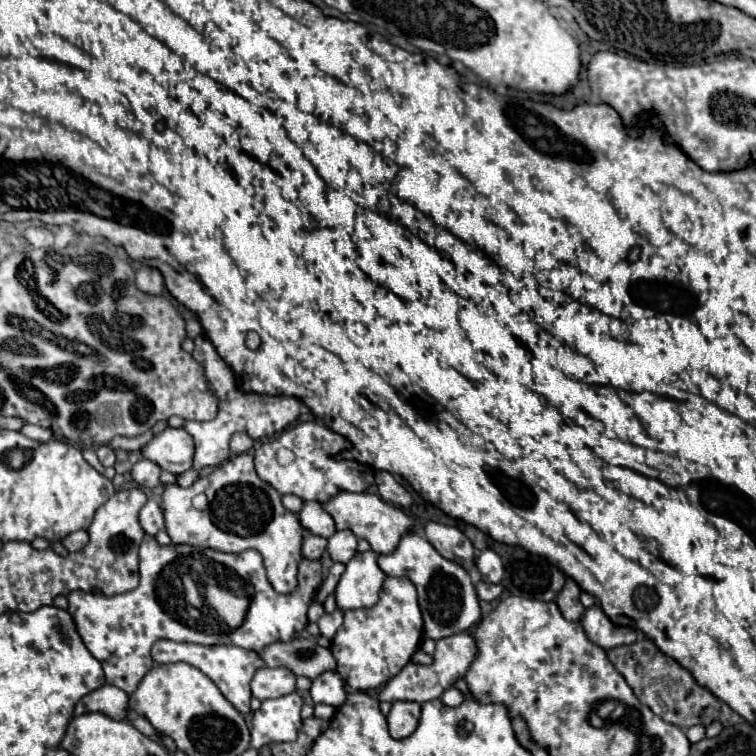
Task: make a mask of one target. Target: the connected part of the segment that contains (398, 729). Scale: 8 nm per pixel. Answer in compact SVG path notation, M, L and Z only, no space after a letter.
M394 702L392 710L388 714L390 736L396 738L396 740L408 738L416 730L418 718L420 718L420 704L414 704L414 702Z

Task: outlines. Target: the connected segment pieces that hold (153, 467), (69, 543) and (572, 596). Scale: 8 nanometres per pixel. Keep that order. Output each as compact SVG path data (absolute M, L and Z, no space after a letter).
M140 460L132 468L132 478L136 484L144 488L156 488L160 486L160 472L162 468L150 460Z
M78 530L78 532L72 532L68 534L62 544L68 548L68 552L78 552L82 550L86 544L88 544L88 532L86 530Z
M568 578L566 586L562 588L562 592L556 598L556 604L558 604L562 616L566 616L566 620L580 620L582 618L584 606L578 596L580 596L580 586L572 578Z

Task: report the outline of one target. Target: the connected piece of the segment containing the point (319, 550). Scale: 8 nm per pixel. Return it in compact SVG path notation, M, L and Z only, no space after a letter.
M306 534L304 536L304 544L302 544L304 558L320 560L324 550L326 550L326 538L320 538L320 536L314 536L314 534Z

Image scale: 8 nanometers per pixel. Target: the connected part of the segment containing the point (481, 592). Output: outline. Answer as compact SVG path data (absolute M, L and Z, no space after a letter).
M478 582L478 584L476 584L476 594L478 594L478 598L482 598L482 600L486 600L486 602L498 598L498 596L502 594L502 590L504 590L504 588L502 588L500 584L486 584L486 582Z

